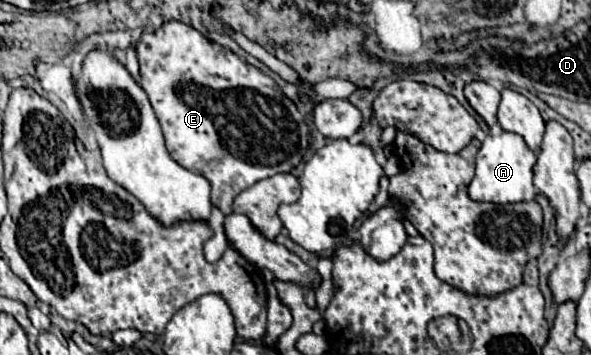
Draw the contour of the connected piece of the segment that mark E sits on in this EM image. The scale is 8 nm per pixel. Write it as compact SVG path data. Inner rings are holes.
M170 19L170 21L162 23L162 27L156 29L156 31L152 31L152 33L144 31L144 33L140 35L138 43L136 43L136 53L138 53L138 65L140 65L140 81L138 81L138 83L140 83L140 87L148 93L148 99L150 99L150 103L152 103L152 107L154 107L154 111L156 111L156 117L158 117L158 121L160 121L160 125L162 125L162 133L164 133L164 137L166 137L168 153L172 155L172 159L174 159L176 163L180 163L180 165L186 167L188 171L194 171L194 173L204 175L204 177L210 181L210 185L212 185L212 203L214 203L214 207L218 207L224 215L230 215L230 213L232 213L232 201L234 201L234 197L236 197L240 191L244 191L246 187L254 185L254 183L260 181L260 179L272 177L272 175L276 175L276 173L288 173L288 171L292 171L292 169L304 159L304 155L306 155L306 151L308 151L308 145L310 145L308 125L306 125L304 117L300 115L300 111L296 109L296 105L282 93L282 89L278 87L278 83L276 83L272 77L268 77L266 73L262 73L258 67L246 63L242 57L238 57L238 55L232 53L230 49L226 49L226 47L222 47L222 45L218 45L218 43L206 39L206 37L204 37L200 31L196 31L192 25L186 25L186 23L182 23L182 21Z

